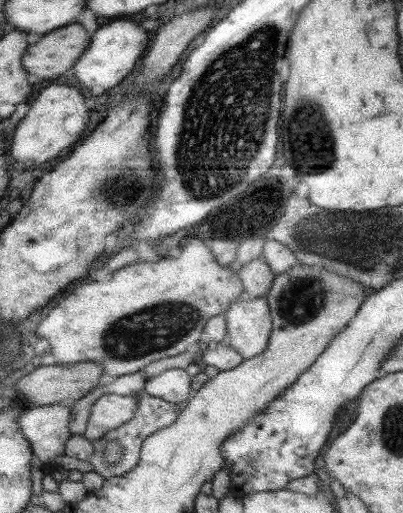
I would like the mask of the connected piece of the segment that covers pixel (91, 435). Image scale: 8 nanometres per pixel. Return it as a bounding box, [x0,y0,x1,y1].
[85,394,138,441]

